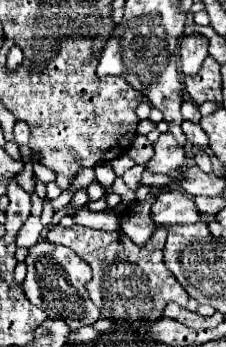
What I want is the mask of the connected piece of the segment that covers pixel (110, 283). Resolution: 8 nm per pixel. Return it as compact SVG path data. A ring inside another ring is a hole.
M56 227L46 235L46 239L74 249L90 265L92 279L88 281L88 297L96 307L100 307L102 317L112 321L122 331L136 331L144 323L158 321L170 301L176 301L180 307L186 307L188 303L188 293L164 263L163 248L167 235L164 227L158 227L153 232L151 243L138 246L122 231L108 233L88 227Z

